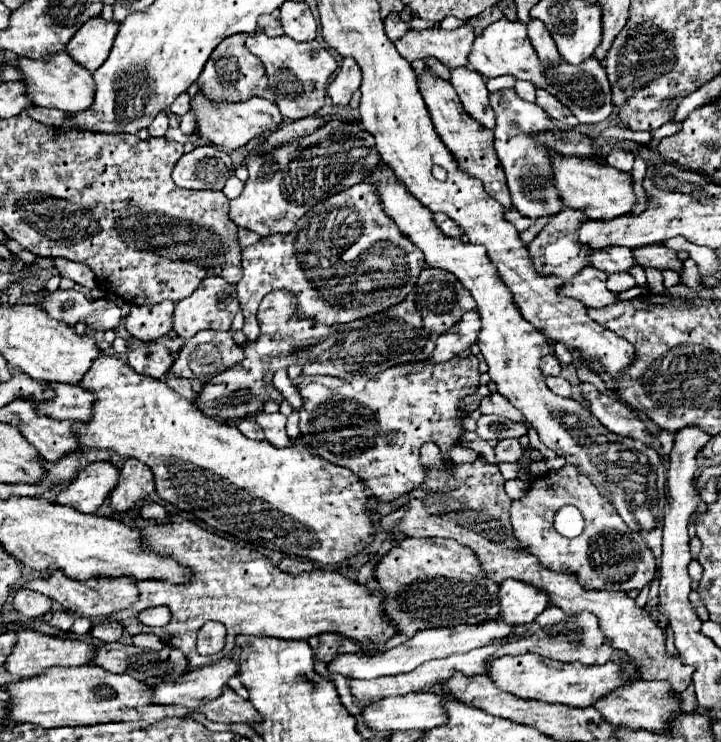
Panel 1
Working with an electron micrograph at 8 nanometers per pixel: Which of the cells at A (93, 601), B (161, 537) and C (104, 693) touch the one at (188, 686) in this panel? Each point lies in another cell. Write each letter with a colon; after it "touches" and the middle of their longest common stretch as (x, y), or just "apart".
A: apart
B: touches (211, 663)
C: touches (167, 704)

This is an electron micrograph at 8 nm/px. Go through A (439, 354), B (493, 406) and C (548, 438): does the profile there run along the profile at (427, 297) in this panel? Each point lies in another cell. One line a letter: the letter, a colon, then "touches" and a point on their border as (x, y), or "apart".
A: touches (455, 322)
B: apart
C: touches (457, 280)

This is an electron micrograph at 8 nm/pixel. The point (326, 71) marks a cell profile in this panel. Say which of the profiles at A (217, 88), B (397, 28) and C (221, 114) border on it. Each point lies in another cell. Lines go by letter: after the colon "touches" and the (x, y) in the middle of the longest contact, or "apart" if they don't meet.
A: touches (263, 65)
B: apart
C: touches (278, 108)

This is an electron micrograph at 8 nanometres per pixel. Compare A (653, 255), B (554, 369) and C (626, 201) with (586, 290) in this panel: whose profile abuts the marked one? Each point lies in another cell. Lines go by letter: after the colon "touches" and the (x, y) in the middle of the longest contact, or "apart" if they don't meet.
A: apart
B: apart
C: apart

